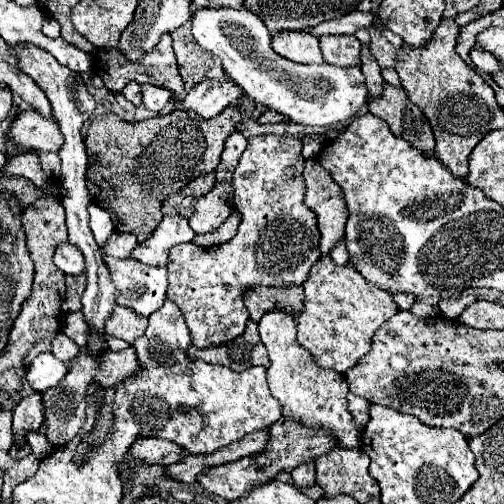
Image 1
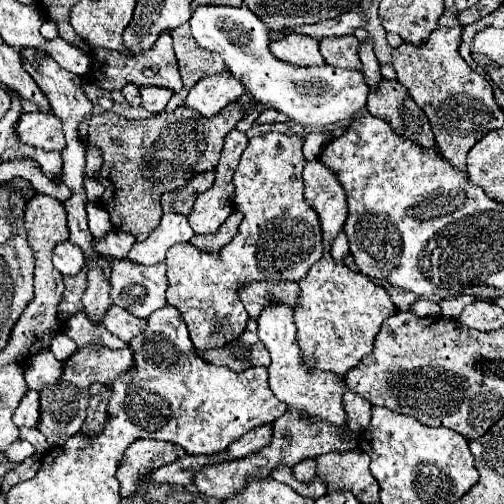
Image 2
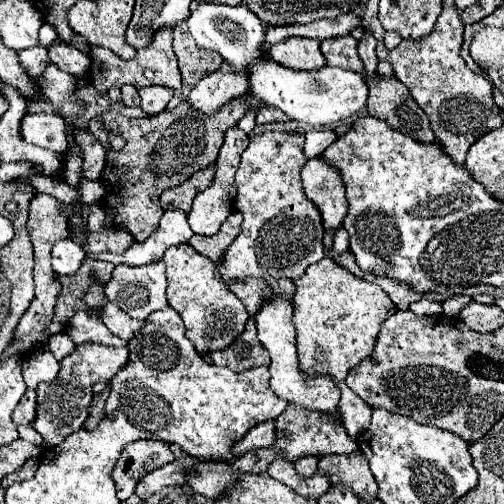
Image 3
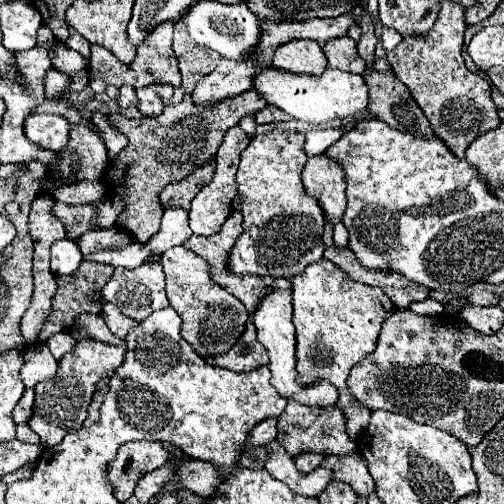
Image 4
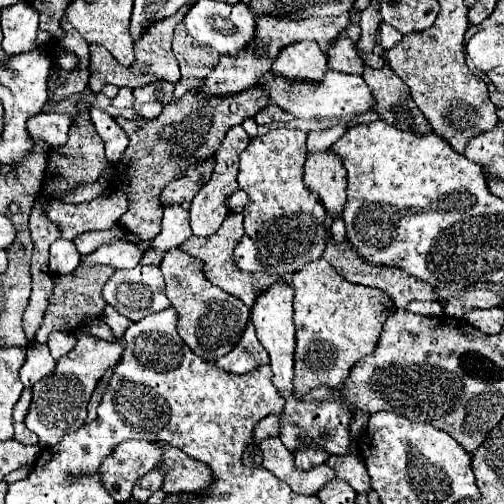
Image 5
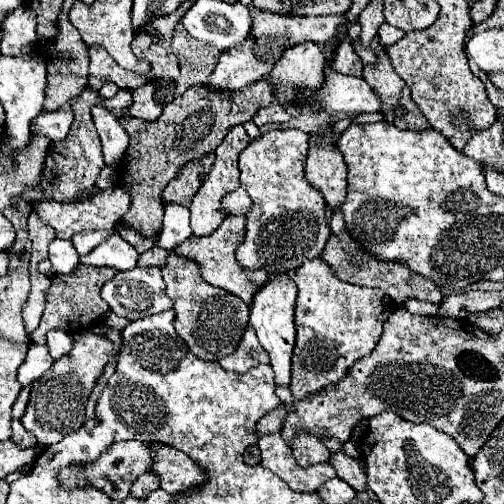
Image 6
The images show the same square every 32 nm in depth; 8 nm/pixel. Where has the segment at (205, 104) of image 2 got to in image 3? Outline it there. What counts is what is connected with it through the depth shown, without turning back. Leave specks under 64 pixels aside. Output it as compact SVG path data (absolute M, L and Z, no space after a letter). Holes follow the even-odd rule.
M222 62L216 72L204 76L194 86L194 90L188 94L188 100L196 110L212 114L222 104L242 96L244 92L248 92L244 72L236 72L236 68L232 68L228 62Z

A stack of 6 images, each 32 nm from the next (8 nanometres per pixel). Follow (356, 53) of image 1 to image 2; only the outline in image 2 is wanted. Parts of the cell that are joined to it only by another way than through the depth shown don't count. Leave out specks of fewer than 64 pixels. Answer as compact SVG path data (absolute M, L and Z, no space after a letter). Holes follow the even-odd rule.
M340 36L340 38L324 38L320 40L320 52L330 66L360 70L358 58L358 40L354 36Z

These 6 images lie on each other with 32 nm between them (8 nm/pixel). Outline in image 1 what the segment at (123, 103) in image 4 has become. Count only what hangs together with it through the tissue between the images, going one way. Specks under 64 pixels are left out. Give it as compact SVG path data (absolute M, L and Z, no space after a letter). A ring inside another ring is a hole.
M128 82L126 88L122 90L122 94L126 96L126 100L130 100L134 106L140 106L142 104L142 96L140 96L140 84L136 82Z

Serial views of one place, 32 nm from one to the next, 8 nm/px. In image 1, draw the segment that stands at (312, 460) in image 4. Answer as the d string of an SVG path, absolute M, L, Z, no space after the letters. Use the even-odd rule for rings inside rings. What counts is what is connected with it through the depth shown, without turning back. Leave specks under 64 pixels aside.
M306 462L306 464L300 464L292 470L292 478L298 486L306 488L310 486L312 482L316 482L316 472L314 472L314 462Z

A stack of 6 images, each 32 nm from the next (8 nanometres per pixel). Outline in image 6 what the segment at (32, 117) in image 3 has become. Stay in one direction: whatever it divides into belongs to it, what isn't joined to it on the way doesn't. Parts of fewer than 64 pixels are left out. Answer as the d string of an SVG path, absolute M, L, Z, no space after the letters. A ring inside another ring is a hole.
M54 110L54 112L46 112L36 116L36 120L32 120L32 130L34 132L42 132L44 136L48 136L52 142L62 142L68 136L70 124L72 124L72 112L70 110Z

